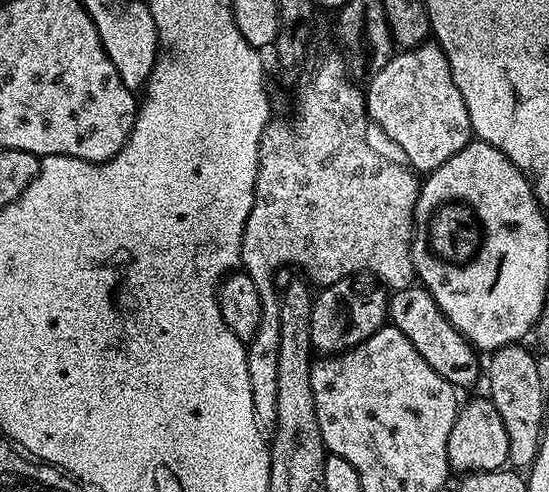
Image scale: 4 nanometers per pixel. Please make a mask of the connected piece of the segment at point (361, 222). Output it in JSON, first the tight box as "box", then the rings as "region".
{"box":[241,58,421,431],"region":[[[344,58],[323,60],[310,73],[309,80],[298,89],[293,119],[273,117],[263,129],[253,208],[243,229],[241,246],[241,267],[249,274],[251,281],[255,281],[255,289],[259,289],[262,306],[259,331],[246,346],[245,355],[251,384],[252,408],[257,426],[263,431],[272,430],[278,419],[276,382],[282,326],[279,318],[280,294],[273,285],[273,274],[280,267],[302,267],[306,271],[304,274],[321,287],[340,279],[360,276],[357,275],[360,271],[366,271],[369,274],[366,276],[380,281],[390,292],[407,289],[415,283],[413,214],[421,192],[421,183],[408,166],[400,167],[397,163],[388,163],[365,140],[365,91],[357,88],[352,81],[354,82]]]}

